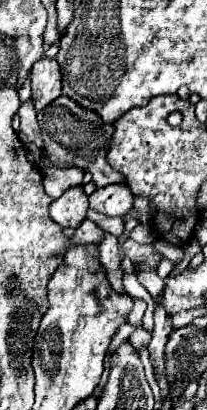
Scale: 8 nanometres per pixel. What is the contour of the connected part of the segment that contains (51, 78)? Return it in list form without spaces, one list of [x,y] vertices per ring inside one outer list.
[[[42,57],[32,67],[32,97],[34,107],[44,109],[50,101],[62,95],[62,77],[56,59]]]

